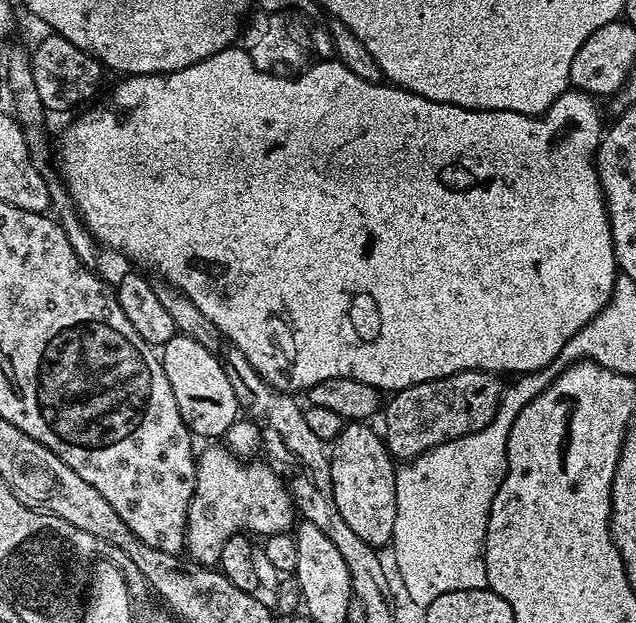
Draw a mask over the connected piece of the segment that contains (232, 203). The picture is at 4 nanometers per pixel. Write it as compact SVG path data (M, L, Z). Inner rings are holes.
M231 47L196 63L192 67L184 67L175 73L135 73L121 78L122 85L114 89L114 93L107 95L106 100L98 99L89 107L83 108L77 114L74 125L63 131L62 142L56 145L56 165L66 174L62 181L71 193L74 205L79 209L82 221L92 236L98 237L102 245L114 245L114 249L124 256L130 256L143 270L151 269L159 273L170 285L175 285L192 304L198 308L202 317L207 317L224 336L230 340L229 344L239 349L256 367L256 371L268 382L273 389L281 393L298 395L298 392L307 391L314 385L323 383L326 379L356 379L362 383L370 384L379 391L397 391L407 389L416 383L424 383L432 379L440 379L448 375L456 375L465 369L483 369L485 373L499 375L521 375L532 373L540 368L548 368L549 364L560 355L568 339L572 338L585 324L587 324L601 309L609 303L613 296L613 285L616 283L620 270L618 260L614 254L614 240L610 230L610 212L606 210L606 197L602 193L602 183L598 178L598 146L604 136L602 125L602 109L597 100L589 93L571 88L561 93L543 113L537 117L524 115L516 111L492 111L491 109L465 109L448 103L436 103L427 97L416 95L407 89L400 89L397 85L383 83L381 80L369 81L361 77L354 69L341 65L335 59L318 59L297 75L283 75L280 73L265 73L252 63L252 59L241 47Z

